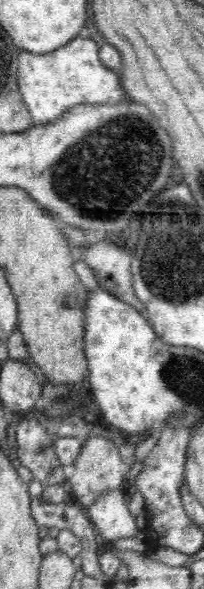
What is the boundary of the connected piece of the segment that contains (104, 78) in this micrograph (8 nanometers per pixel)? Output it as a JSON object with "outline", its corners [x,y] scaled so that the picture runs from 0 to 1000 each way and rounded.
{"outline":[[[358,65],[333,75],[216,92],[108,85],[88,95],[83,144],[157,195],[157,216],[265,207],[358,180],[578,177],[627,166],[593,144],[593,122],[520,115],[480,98],[480,75],[441,65]]]}

